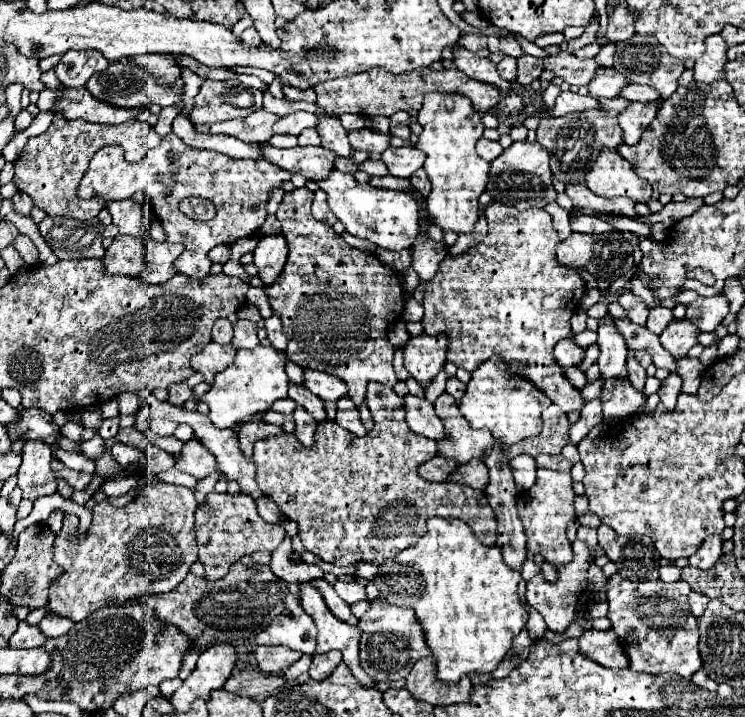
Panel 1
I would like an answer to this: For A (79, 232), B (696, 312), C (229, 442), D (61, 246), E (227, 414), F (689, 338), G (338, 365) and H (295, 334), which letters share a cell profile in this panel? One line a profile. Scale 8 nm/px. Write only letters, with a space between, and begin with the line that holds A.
A D
B
C
E
F
G H

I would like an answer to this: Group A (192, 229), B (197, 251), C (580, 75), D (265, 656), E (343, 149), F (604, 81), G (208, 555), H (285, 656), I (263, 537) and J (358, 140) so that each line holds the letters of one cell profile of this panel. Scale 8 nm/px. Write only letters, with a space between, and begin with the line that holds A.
A B
C
D H
E
F
G I
J

